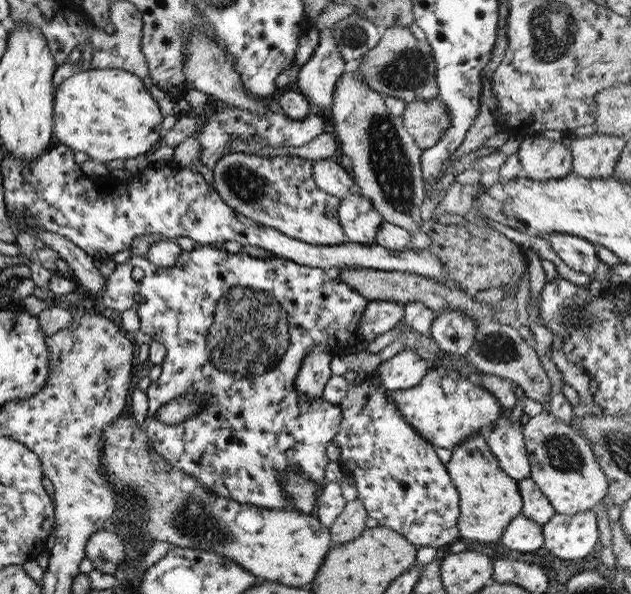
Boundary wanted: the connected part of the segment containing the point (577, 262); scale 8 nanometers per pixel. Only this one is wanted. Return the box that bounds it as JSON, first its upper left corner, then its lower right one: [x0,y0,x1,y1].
[545,233,598,274]

